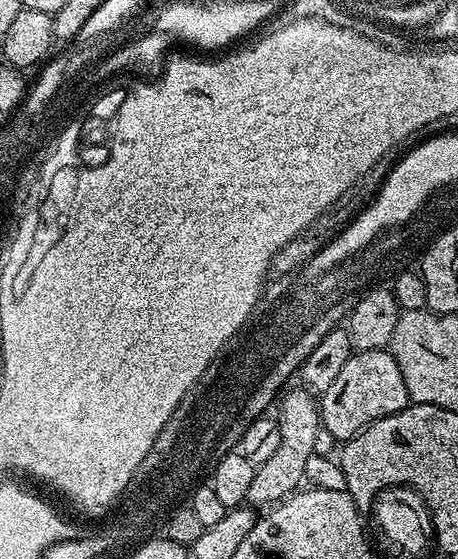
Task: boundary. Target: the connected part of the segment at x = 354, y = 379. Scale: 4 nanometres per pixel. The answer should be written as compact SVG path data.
M388 349L353 352L340 369L339 376L320 395L321 425L326 435L329 433L331 437L338 438L338 443L345 444L372 422L404 410L410 402L399 364Z

